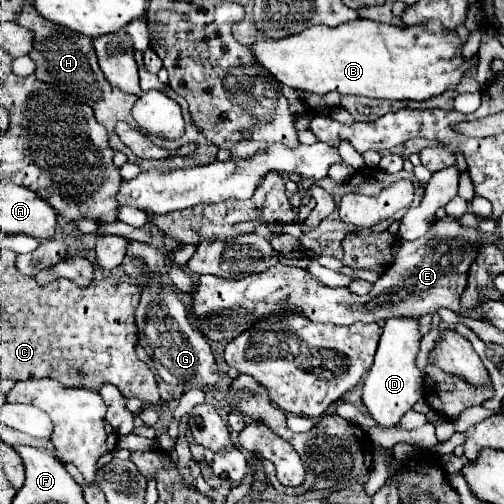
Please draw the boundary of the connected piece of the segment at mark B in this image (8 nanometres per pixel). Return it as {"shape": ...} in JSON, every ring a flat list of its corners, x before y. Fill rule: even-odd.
{"shape":[[355,19,341,23,337,27,313,25,297,35,289,35,283,39,269,39,259,33,255,43,249,47,253,59,265,67,279,83,307,93,325,95,329,91,337,91,341,95,365,95,373,99,415,99,423,101,433,95,441,95,443,91,455,87,461,75,471,67,469,61,461,57,461,41,457,33,445,33,437,21,427,23,427,27,395,27,383,25,369,19]]}

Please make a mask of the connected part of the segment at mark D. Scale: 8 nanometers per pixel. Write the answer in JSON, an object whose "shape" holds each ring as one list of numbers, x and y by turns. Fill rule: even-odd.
{"shape":[[389,319,383,327,375,361,363,381,361,401,367,407,367,413,381,427,395,427,401,421,401,417,409,409,413,409,413,405,419,399,423,399,423,373,415,367,415,355,419,351,421,341,417,329,417,319]]}

